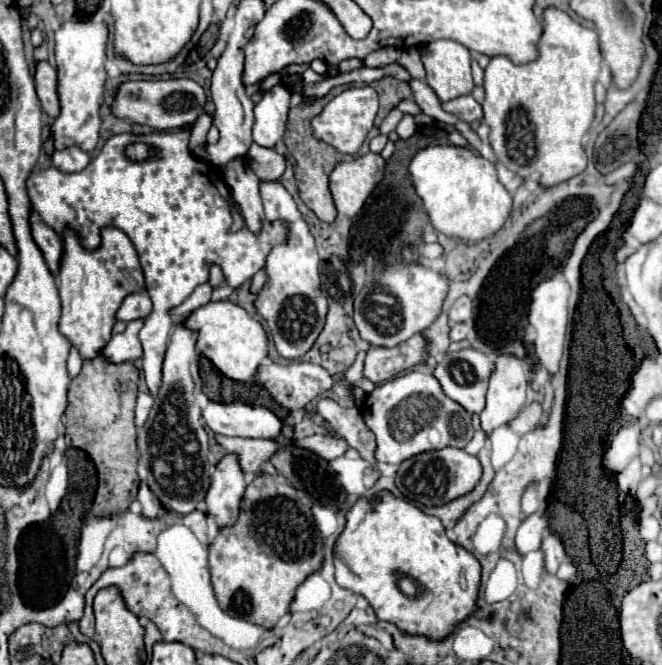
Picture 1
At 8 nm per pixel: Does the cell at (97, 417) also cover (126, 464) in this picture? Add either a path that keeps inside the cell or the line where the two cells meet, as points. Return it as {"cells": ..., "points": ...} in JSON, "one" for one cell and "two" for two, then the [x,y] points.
{"cells":"one","points":[[113,464]]}

